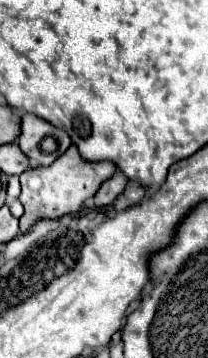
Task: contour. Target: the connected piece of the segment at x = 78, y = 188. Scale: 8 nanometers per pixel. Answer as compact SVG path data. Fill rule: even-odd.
M71 145L65 151L65 155L61 155L55 163L51 163L47 167L35 167L31 171L25 171L21 175L23 191L19 195L19 201L25 207L25 213L19 219L21 233L27 233L31 229L31 225L41 219L57 219L67 213L77 213L83 207L83 203L97 193L101 183L107 181L115 171L117 171L117 167L111 161L95 161L95 163L85 161L79 155L79 149L75 145Z

